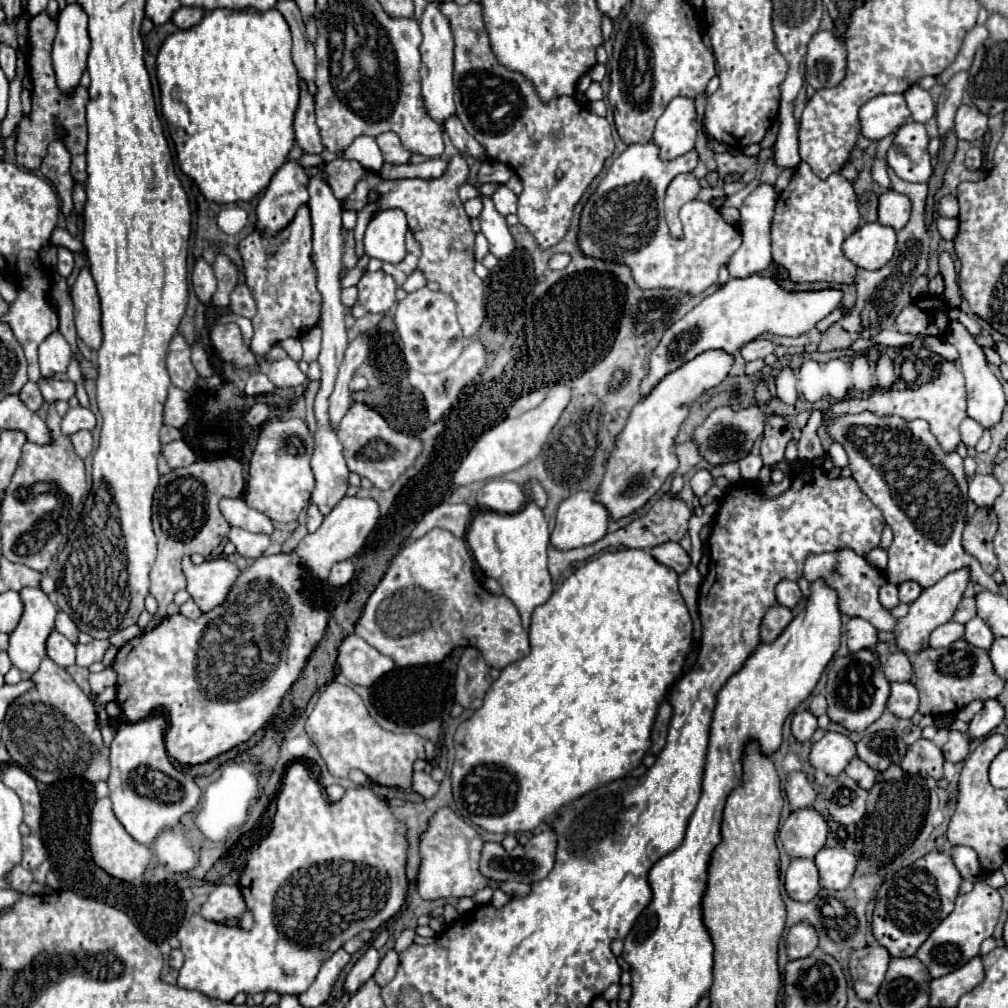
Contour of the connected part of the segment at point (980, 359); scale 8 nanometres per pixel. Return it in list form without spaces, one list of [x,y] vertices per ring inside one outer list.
[[[959,321],[949,323],[949,331],[947,331],[945,339],[949,343],[953,343],[961,355],[961,371],[967,381],[967,415],[971,419],[975,419],[983,429],[995,427],[1001,421],[1007,401],[1005,401],[1005,393],[1003,393],[1003,385],[997,381],[997,377],[989,371],[989,367],[985,363],[983,349],[977,345],[977,341],[971,337],[971,333]]]

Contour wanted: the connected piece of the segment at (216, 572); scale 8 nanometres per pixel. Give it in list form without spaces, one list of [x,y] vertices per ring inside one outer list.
[[[185,557],[183,571],[187,577],[187,591],[203,613],[221,605],[233,581],[241,575],[241,569],[227,559],[207,559],[201,565],[193,565],[191,559]]]

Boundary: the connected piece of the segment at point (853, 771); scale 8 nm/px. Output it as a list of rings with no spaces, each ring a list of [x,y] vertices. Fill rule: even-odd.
[[[855,757],[847,769],[845,769],[847,777],[853,777],[853,781],[857,781],[857,785],[861,785],[861,789],[871,789],[873,783],[875,783],[875,775],[877,771],[873,771],[867,763],[863,763],[859,757]]]

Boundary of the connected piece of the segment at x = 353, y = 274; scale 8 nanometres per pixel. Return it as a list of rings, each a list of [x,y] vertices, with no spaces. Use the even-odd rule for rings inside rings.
[[[365,255],[365,257],[361,257],[361,259],[357,261],[359,265],[357,265],[353,271],[349,271],[349,273],[341,279],[341,285],[343,285],[343,287],[353,287],[353,285],[357,285],[357,281],[361,279],[361,273],[367,269],[367,261],[369,261],[369,257],[367,257],[367,255]]]

